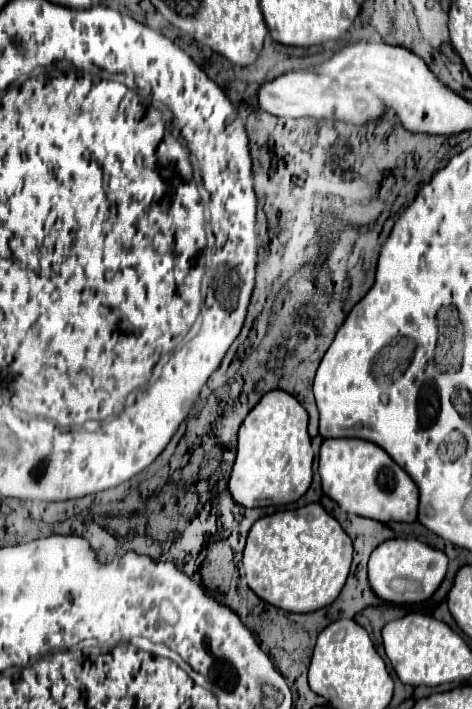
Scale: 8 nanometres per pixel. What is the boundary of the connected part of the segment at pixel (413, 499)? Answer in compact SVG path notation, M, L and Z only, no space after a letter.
M325 439L319 455L319 475L323 493L343 507L347 513L375 519L381 523L391 521L417 521L417 485L413 479L383 451L379 445L363 439Z

